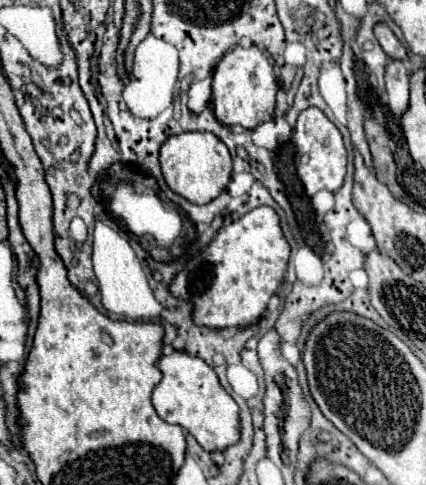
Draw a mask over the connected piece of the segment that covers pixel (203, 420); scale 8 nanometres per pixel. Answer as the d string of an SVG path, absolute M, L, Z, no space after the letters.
M170 351L166 355L160 357L158 367L162 371L162 381L156 385L154 393L152 393L152 405L156 409L156 413L168 421L168 423L176 423L180 427L184 427L188 433L192 433L196 437L196 441L204 447L204 451L212 453L212 451L224 451L226 447L234 445L240 441L240 409L236 405L236 401L224 391L224 387L218 381L218 375L214 373L214 369L210 365L206 365L202 359L188 355L184 351Z

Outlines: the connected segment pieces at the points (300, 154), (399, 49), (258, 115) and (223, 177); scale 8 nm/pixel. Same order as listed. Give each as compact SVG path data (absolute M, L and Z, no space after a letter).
M308 107L298 115L292 142L296 148L297 174L306 189L306 195L312 197L322 189L336 191L342 187L344 175L346 175L346 165L348 165L348 153L344 147L344 139L342 139L342 133L338 131L338 127L318 107Z
M384 23L376 25L376 27L374 27L374 33L376 33L376 37L378 37L378 41L380 41L382 49L384 49L384 53L386 53L390 59L406 61L406 59L410 57L410 55L408 55L408 49L394 37L394 33L392 33Z
M256 45L248 49L236 47L234 51L228 51L222 57L212 77L214 115L226 127L240 125L244 129L256 129L262 121L270 121L274 117L278 89L278 77L264 51Z
M180 133L170 137L160 149L160 165L168 187L196 205L216 199L232 177L232 157L228 147L214 133Z

